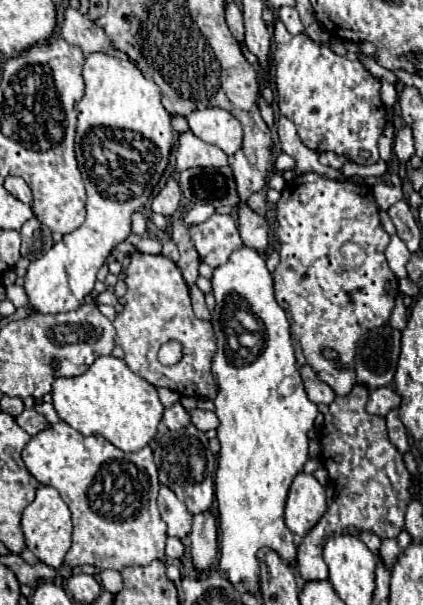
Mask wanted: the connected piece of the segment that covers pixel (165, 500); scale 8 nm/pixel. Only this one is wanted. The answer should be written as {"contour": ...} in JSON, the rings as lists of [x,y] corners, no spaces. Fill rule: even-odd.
{"contour":[[[160,487],[158,493],[158,511],[162,521],[168,525],[168,535],[170,537],[178,537],[184,539],[186,535],[190,535],[190,525],[192,525],[192,513],[188,511],[188,507],[168,489],[168,487]]]}

